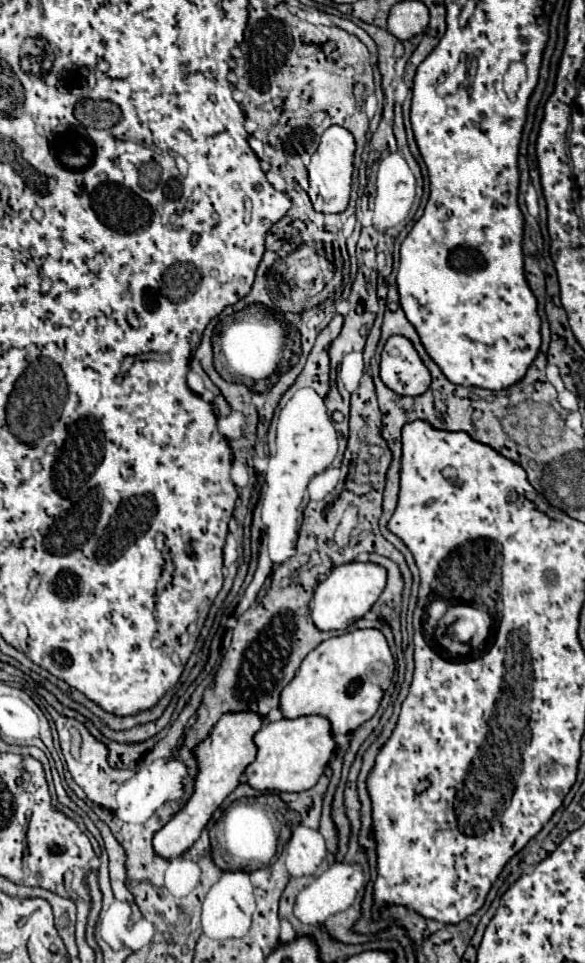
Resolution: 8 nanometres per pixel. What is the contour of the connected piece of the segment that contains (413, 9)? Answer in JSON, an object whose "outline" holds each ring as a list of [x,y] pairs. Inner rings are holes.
{"outline":[[[400,1],[390,9],[388,31],[398,39],[412,39],[420,35],[430,21],[430,13],[422,1]]]}

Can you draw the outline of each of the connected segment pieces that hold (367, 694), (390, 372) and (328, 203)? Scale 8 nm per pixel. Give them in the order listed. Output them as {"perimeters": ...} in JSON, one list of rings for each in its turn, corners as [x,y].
{"perimeters":[[[[354,629],[322,641],[302,661],[296,677],[284,687],[280,707],[284,717],[324,715],[332,721],[362,721],[374,717],[394,677],[394,657],[378,629]]],[[[390,337],[382,349],[380,379],[402,397],[424,395],[430,387],[430,371],[406,337]]],[[[332,125],[324,131],[322,141],[312,155],[312,161],[308,165],[310,173],[310,189],[308,195],[312,199],[312,205],[320,213],[342,213],[348,207],[350,201],[350,181],[354,170],[354,137],[348,129],[340,125]]]]}

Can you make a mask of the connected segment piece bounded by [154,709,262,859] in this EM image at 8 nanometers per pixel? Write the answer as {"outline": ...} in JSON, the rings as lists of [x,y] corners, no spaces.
{"outline":[[[238,711],[238,713],[226,713],[210,733],[206,741],[202,741],[194,755],[200,765],[200,773],[196,777],[194,793],[184,805],[182,811],[178,811],[172,821],[168,821],[156,835],[154,835],[154,851],[160,857],[174,859],[186,849],[194,845],[194,841],[200,837],[200,831],[206,827],[208,819],[214,815],[214,811],[222,805],[222,801],[240,785],[240,777],[246,771],[246,767],[256,757],[256,743],[254,735],[262,729],[262,717],[256,711]]]}

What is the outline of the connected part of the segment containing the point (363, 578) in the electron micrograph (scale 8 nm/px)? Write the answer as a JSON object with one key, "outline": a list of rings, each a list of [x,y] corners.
{"outline":[[[346,563],[346,565],[334,567],[332,573],[320,581],[310,601],[314,625],[318,625],[318,629],[322,631],[348,629],[352,623],[362,619],[372,609],[372,605],[376,603],[376,599],[386,587],[386,577],[388,577],[386,569],[376,563]]]}

